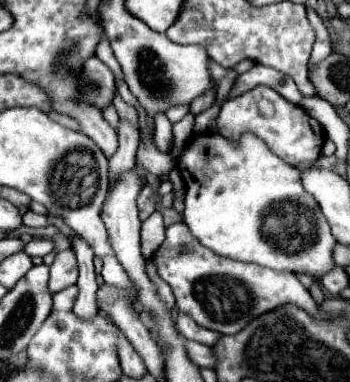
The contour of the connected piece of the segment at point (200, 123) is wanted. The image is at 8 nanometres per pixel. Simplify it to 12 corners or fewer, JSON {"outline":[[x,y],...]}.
{"outline":[[211,105],[209,111],[195,117],[193,131],[205,131],[217,119],[221,105]]}

